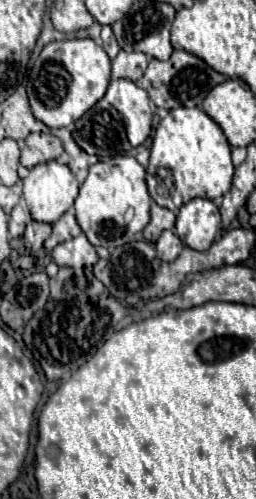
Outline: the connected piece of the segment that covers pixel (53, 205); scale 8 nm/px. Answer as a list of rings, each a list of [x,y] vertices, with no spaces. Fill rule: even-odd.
[[[56,160],[36,164],[30,174],[24,178],[24,200],[28,204],[28,210],[36,222],[48,222],[54,224],[76,200],[78,196],[78,182],[70,168],[66,164],[60,164]]]

